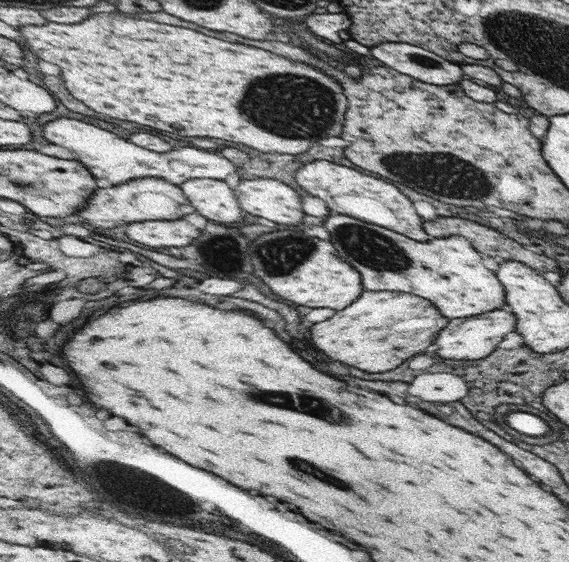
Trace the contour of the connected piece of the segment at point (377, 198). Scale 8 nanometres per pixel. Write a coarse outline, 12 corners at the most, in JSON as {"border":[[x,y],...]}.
{"border":[[313,160],[295,178],[339,214],[417,242],[413,202],[389,181]]}

